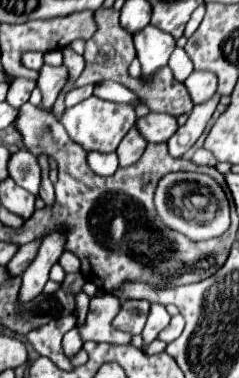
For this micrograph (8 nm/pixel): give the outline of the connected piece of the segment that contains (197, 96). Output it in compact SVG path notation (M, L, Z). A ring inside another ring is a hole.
M194 71L184 81L184 85L186 85L186 89L188 89L194 105L200 105L200 103L212 99L214 93L216 93L216 83L218 83L218 79L210 71Z

